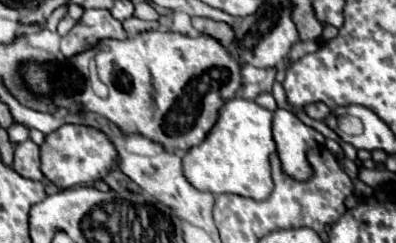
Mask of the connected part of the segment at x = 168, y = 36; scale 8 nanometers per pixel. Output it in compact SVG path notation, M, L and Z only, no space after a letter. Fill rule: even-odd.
M150 31L150 33L140 33L138 37L128 37L124 41L104 39L94 49L84 51L72 57L70 61L62 61L56 65L54 63L28 65L22 75L30 91L34 91L36 95L52 97L58 107L66 107L78 101L82 103L84 111L94 111L106 117L108 121L118 125L118 129L122 129L124 133L140 133L160 143L166 151L174 149L188 151L190 147L204 141L204 137L208 135L218 117L218 109L224 105L226 99L232 99L240 91L242 87L240 71L242 71L240 61L220 41L214 41L214 37L206 35L190 37L176 31ZM92 65L96 65L96 73L108 89L106 97L98 97L86 83L86 73Z

